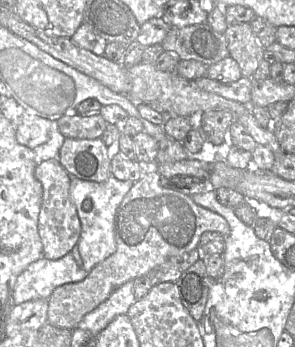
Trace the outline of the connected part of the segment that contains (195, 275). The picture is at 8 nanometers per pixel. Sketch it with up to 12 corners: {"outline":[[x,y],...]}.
{"outline":[[200,258],[175,282],[182,304],[202,319],[213,281]]}

